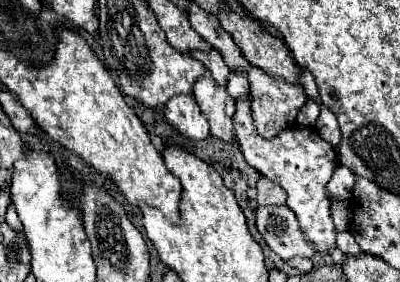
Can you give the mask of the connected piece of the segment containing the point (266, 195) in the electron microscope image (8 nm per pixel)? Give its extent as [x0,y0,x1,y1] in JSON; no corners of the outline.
[257,177,285,205]

